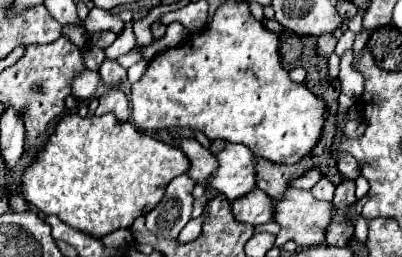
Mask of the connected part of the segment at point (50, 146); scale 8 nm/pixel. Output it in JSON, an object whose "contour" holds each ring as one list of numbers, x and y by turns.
{"contour":[[106,113,102,117,92,115,84,119,80,115,66,115,56,125,38,159,24,173,22,195,44,215,56,215,66,225,100,239,116,229,130,227,134,219,150,213,162,201,164,189,172,181,172,177,188,173,188,165,188,157,178,147,148,137,136,131,130,123,116,121,112,113]]}

